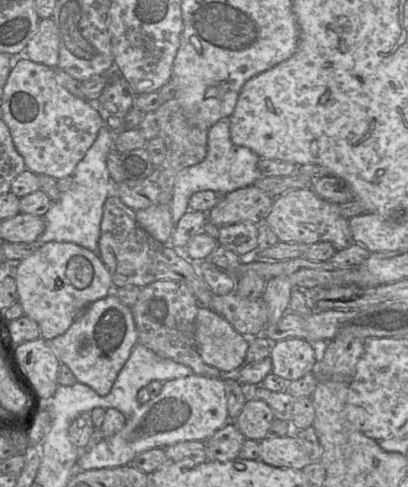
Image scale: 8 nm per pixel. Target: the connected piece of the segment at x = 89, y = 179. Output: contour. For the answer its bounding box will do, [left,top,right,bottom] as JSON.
[36,124,114,255]

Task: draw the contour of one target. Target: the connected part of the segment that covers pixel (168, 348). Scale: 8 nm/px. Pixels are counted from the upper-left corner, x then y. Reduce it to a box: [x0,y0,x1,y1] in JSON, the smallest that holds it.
[130,281,222,378]

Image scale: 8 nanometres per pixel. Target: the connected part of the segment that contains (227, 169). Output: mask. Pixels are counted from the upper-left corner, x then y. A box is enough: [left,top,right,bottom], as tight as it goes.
[171,120,260,230]

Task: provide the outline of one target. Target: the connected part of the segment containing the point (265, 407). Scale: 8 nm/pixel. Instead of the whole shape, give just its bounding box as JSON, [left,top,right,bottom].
[235,398,275,441]

